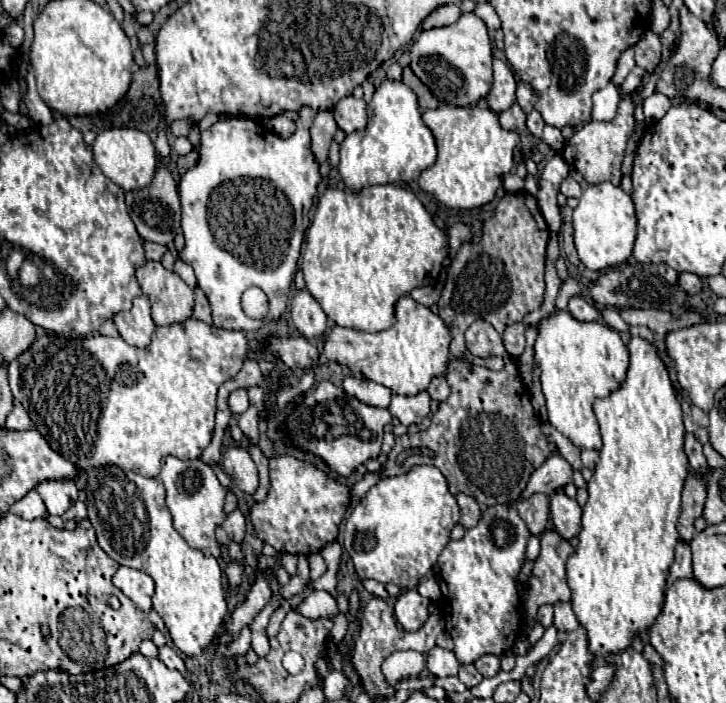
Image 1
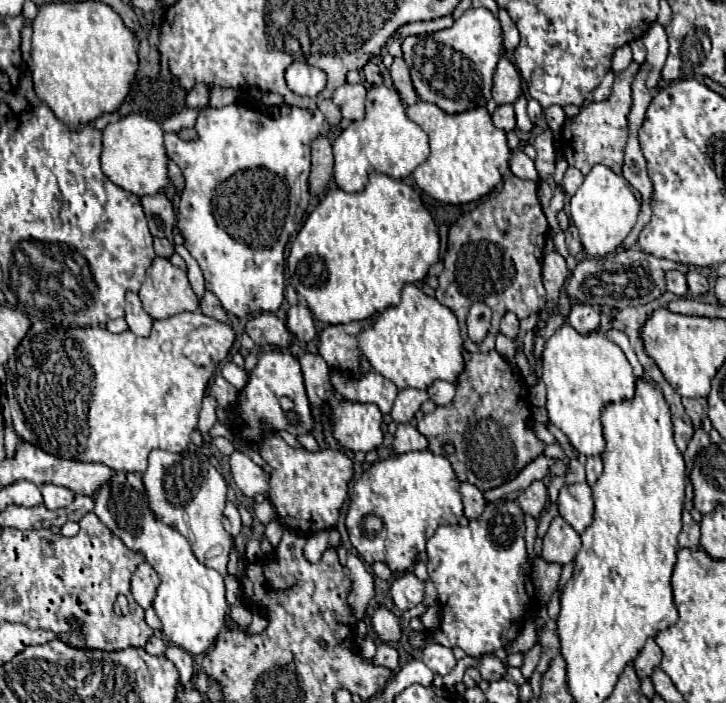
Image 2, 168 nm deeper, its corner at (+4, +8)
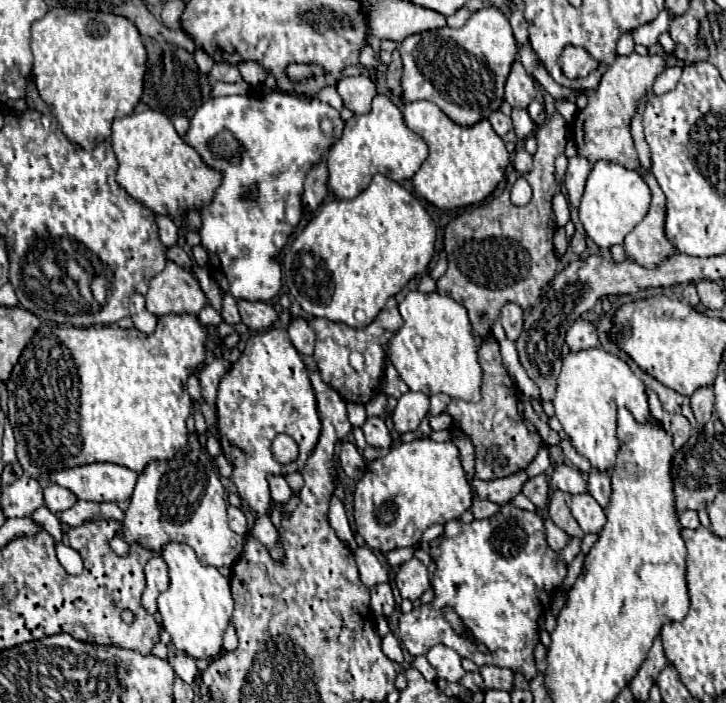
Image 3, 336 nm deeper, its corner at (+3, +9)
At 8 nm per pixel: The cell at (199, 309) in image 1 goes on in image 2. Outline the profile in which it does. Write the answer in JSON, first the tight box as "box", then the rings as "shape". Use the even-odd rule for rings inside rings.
{"box":[199,292,227,322],"shape":[[[205,292],[203,298],[201,298],[201,304],[199,304],[199,310],[205,314],[205,316],[211,316],[219,322],[227,322],[227,312],[221,308],[219,300],[211,294],[211,292]]]}

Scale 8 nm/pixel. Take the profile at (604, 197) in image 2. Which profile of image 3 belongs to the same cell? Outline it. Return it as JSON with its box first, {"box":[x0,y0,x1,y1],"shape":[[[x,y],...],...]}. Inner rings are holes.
{"box":[580,161,650,249],"shape":[[[596,161],[586,183],[580,203],[580,221],[588,237],[600,247],[608,249],[622,243],[624,237],[646,217],[650,207],[650,189],[638,171],[626,169],[612,161]]]}

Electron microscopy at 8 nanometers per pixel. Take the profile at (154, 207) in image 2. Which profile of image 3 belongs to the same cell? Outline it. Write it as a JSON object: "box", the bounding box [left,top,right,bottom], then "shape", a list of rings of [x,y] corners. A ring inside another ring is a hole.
{"box":[156,215,178,247],"shape":[[[156,215],[156,225],[160,229],[160,241],[166,247],[174,247],[178,243],[178,229],[176,229],[174,221],[166,215]]]}

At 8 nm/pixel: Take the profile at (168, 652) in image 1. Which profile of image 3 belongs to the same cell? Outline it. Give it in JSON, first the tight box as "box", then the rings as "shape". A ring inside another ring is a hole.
{"box":[172,651,198,683],"shape":[[[178,651],[176,657],[174,657],[174,661],[172,661],[172,667],[174,667],[176,675],[178,675],[182,681],[186,681],[186,683],[194,683],[196,675],[198,675],[196,659],[194,659],[194,657],[190,657],[190,655]]]}

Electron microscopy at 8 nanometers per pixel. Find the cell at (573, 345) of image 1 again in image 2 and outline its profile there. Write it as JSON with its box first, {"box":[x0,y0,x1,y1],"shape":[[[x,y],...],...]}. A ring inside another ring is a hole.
{"box":[543,324,635,456],"shape":[[[571,324],[559,326],[545,342],[543,382],[547,386],[549,420],[585,456],[601,456],[605,440],[599,414],[607,402],[633,398],[635,376],[623,350],[601,332],[579,334]]]}

